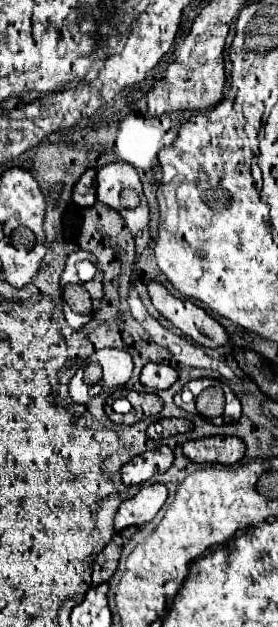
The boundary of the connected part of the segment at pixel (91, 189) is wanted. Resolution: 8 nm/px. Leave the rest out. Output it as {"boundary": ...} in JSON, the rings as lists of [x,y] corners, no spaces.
{"boundary":[[[87,170],[73,188],[73,202],[81,208],[95,204],[95,170]]]}

